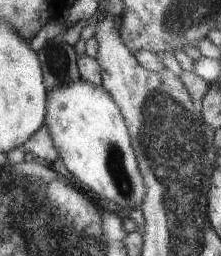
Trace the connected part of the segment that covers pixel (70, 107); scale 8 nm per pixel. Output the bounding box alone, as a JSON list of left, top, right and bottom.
[44,78,145,210]

